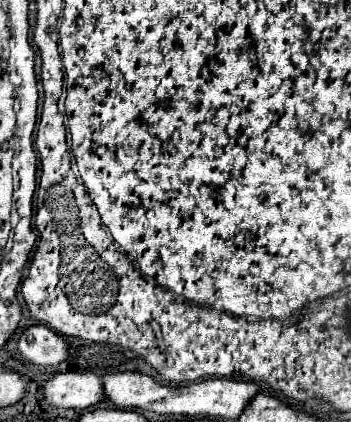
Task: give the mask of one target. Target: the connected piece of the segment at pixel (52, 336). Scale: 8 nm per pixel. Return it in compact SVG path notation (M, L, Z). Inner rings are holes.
M30 325L18 339L18 351L34 365L58 365L68 357L68 345L48 327Z

